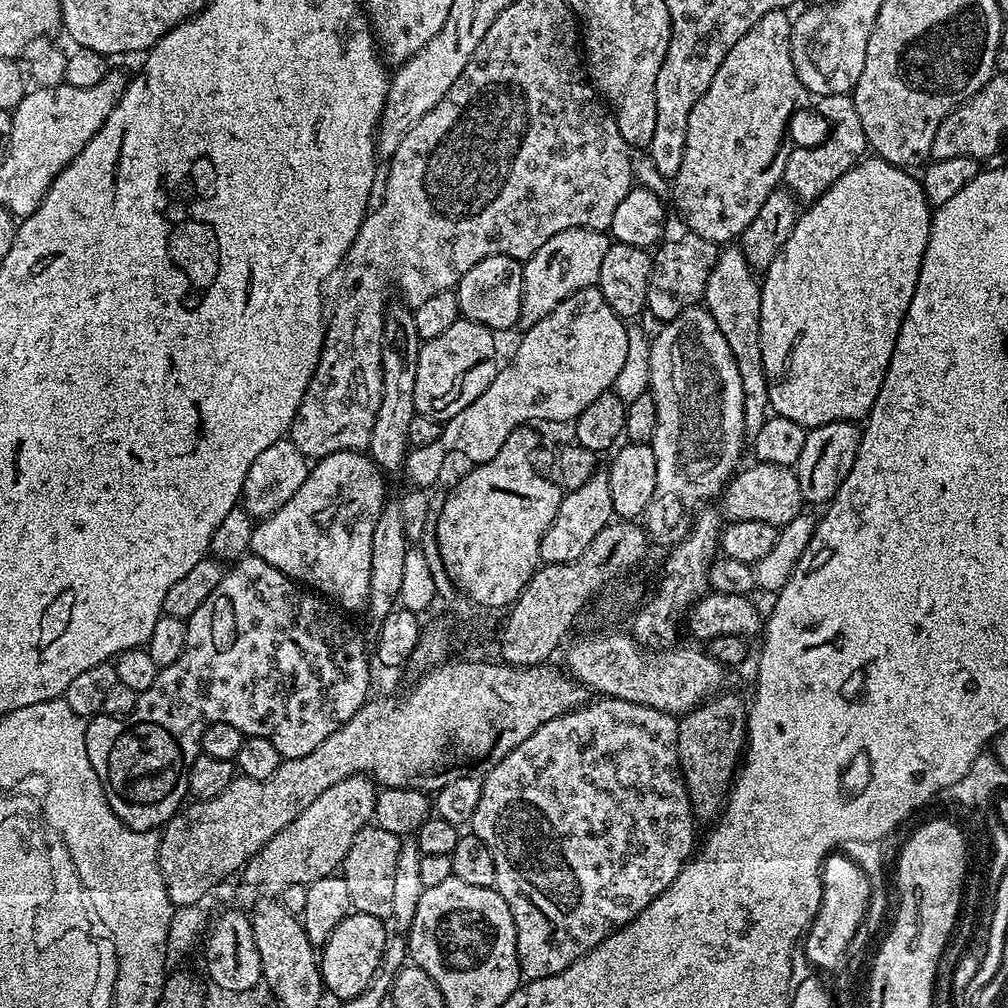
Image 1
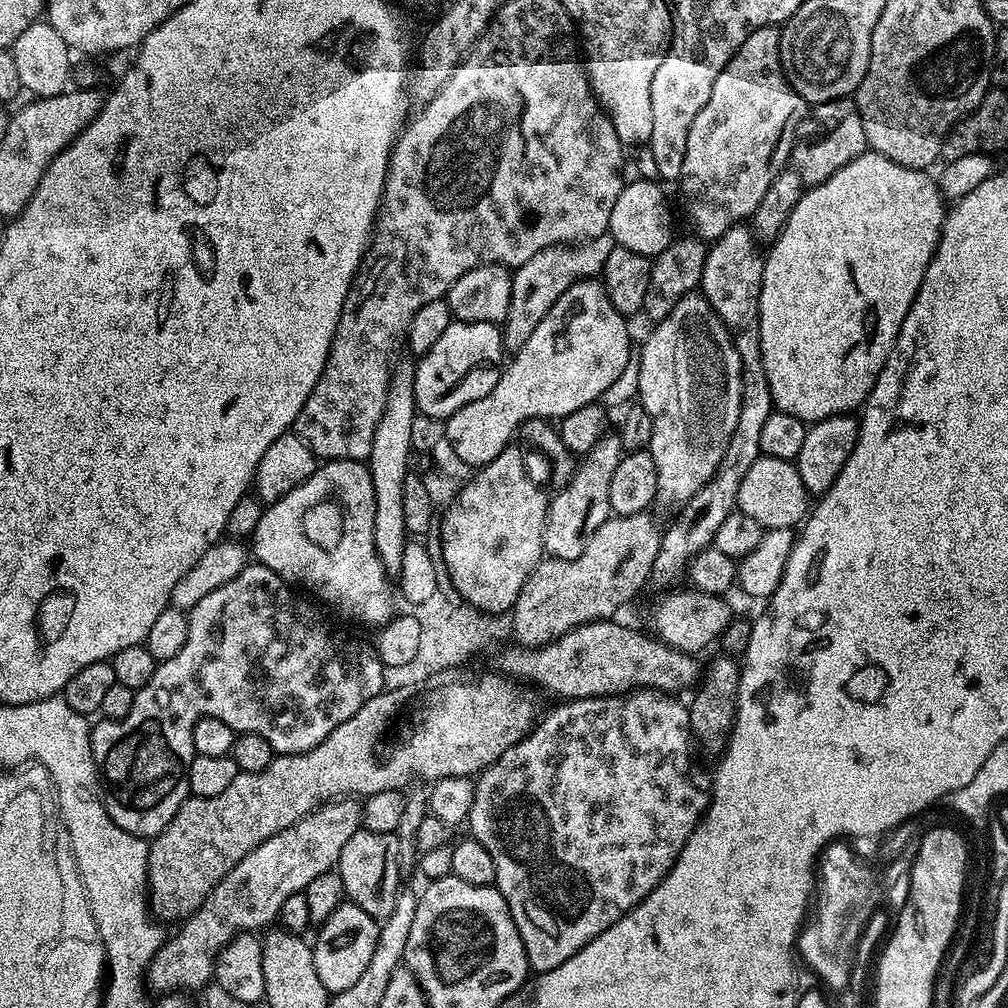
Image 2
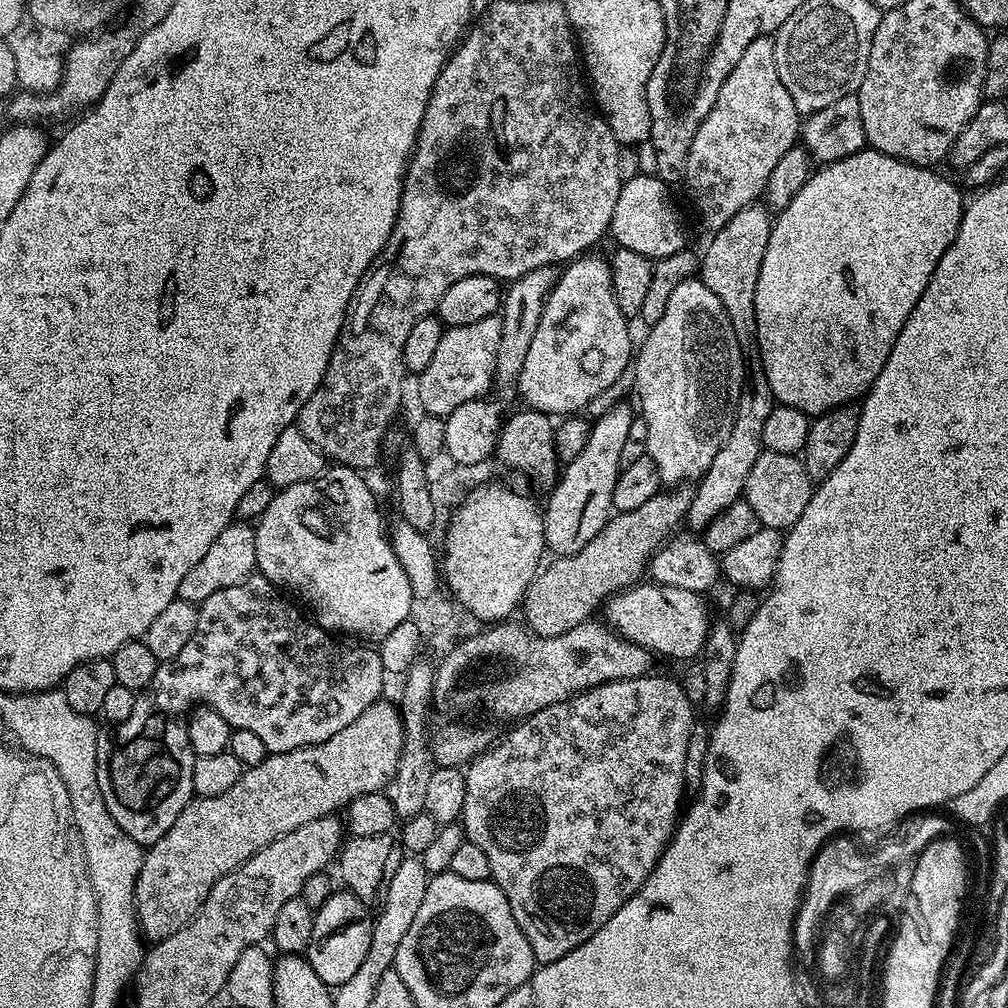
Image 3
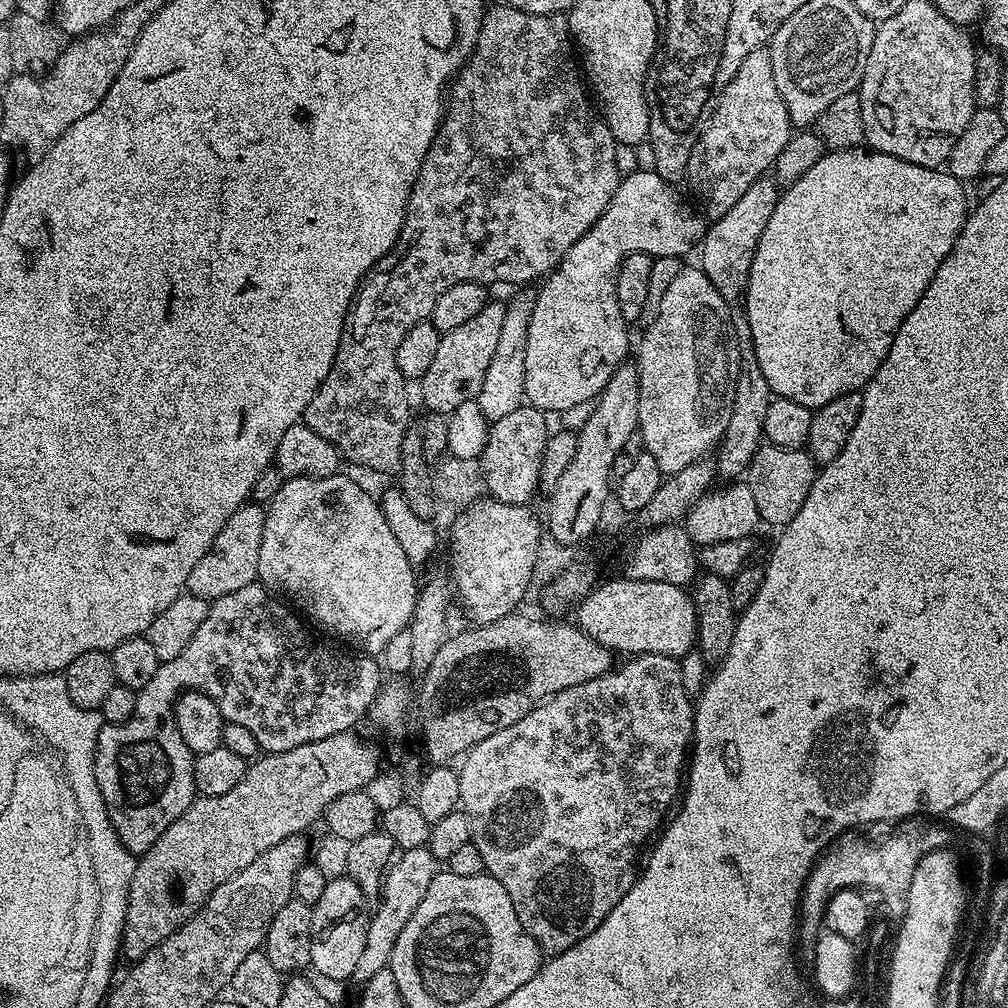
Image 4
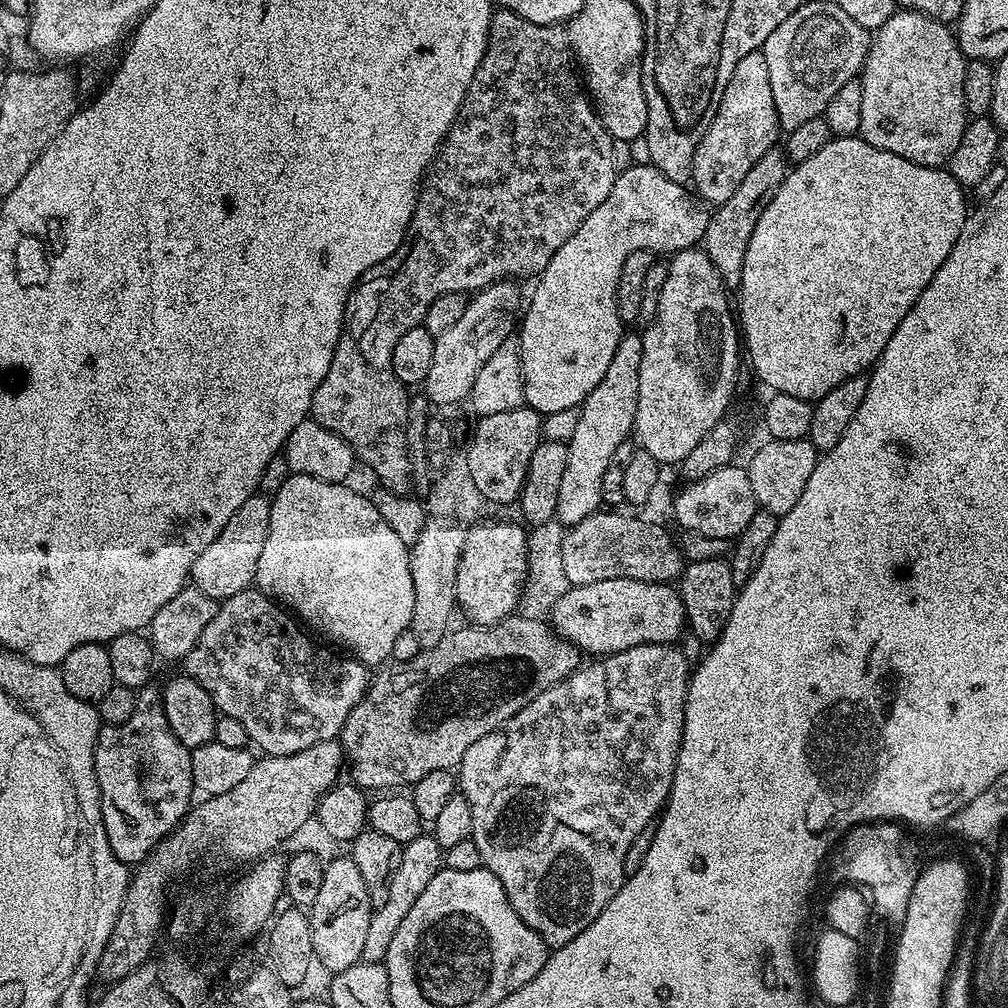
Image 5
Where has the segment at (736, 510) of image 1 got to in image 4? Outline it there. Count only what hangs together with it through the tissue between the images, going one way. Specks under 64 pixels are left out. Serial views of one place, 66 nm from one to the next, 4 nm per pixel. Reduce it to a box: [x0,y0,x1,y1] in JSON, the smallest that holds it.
[746,443,817,528]

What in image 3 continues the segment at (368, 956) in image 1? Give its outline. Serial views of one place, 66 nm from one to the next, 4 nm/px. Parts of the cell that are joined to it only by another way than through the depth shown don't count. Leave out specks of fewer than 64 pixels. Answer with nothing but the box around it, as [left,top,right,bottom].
[306,890,373,989]

